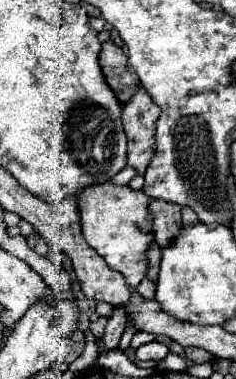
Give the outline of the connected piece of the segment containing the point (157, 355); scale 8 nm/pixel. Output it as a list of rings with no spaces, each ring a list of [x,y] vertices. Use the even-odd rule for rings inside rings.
[[[158,341],[146,343],[146,345],[136,349],[138,361],[162,361],[166,355],[168,355],[168,347],[164,343],[158,343]]]

